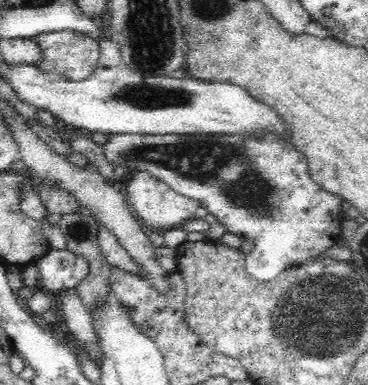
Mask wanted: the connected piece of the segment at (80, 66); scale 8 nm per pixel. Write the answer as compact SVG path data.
M77 31L42 33L35 40L45 54L45 61L36 67L56 71L69 81L82 81L92 75L100 59L99 42L82 38Z

